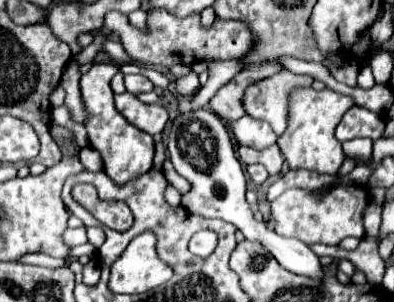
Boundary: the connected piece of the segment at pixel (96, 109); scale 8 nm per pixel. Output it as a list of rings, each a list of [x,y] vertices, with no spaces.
[[[93,64],[87,74],[81,76],[81,100],[87,112],[85,130],[89,138],[89,146],[95,148],[103,158],[103,170],[115,184],[125,184],[137,174],[151,170],[153,166],[153,138],[147,132],[131,126],[115,108],[113,90],[109,86],[111,78],[117,74],[117,66],[113,64]]]

